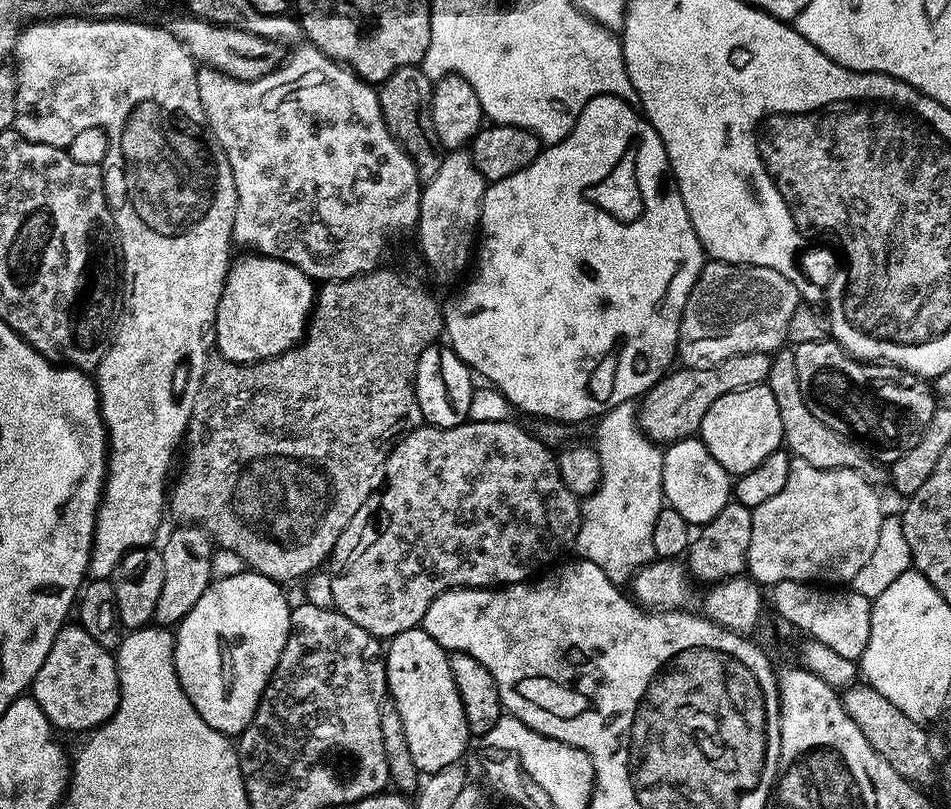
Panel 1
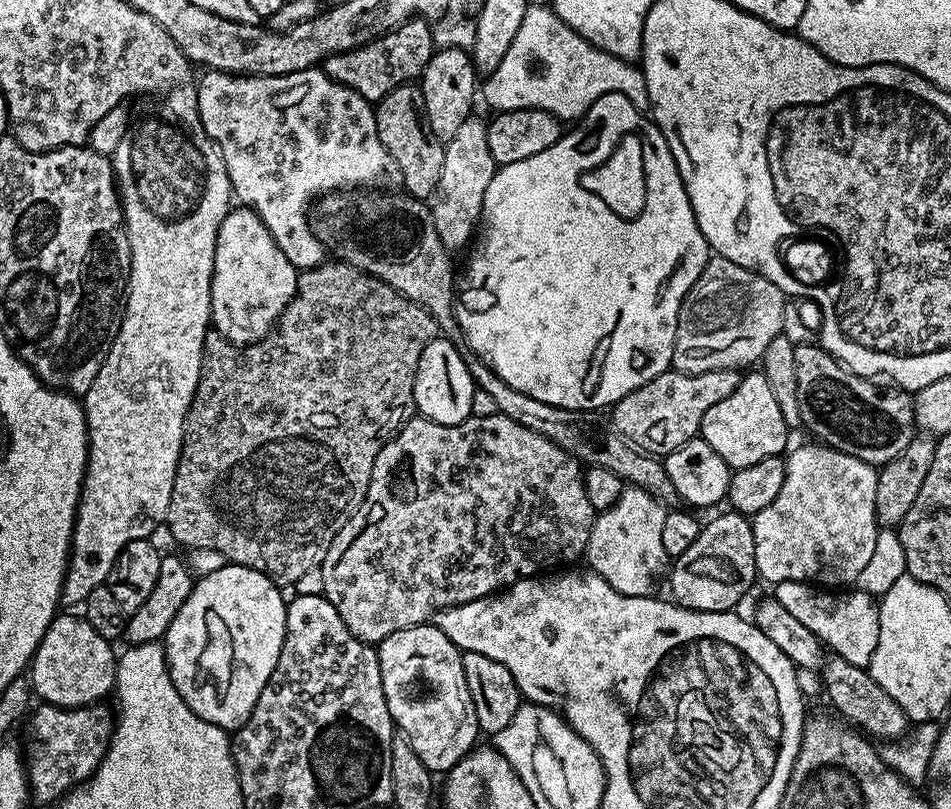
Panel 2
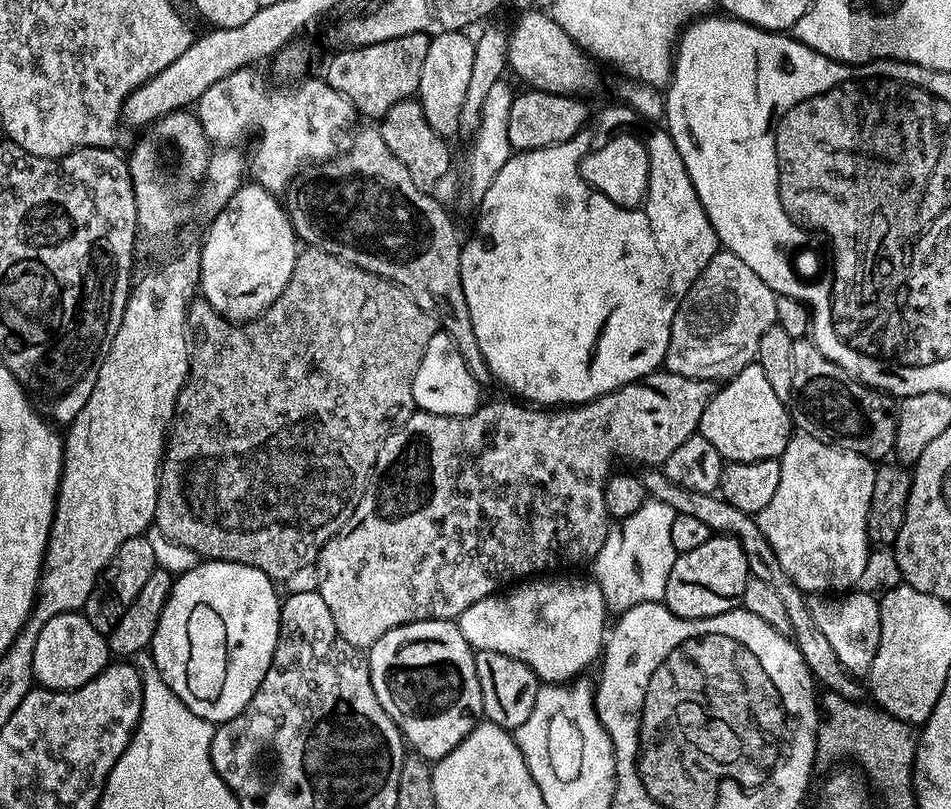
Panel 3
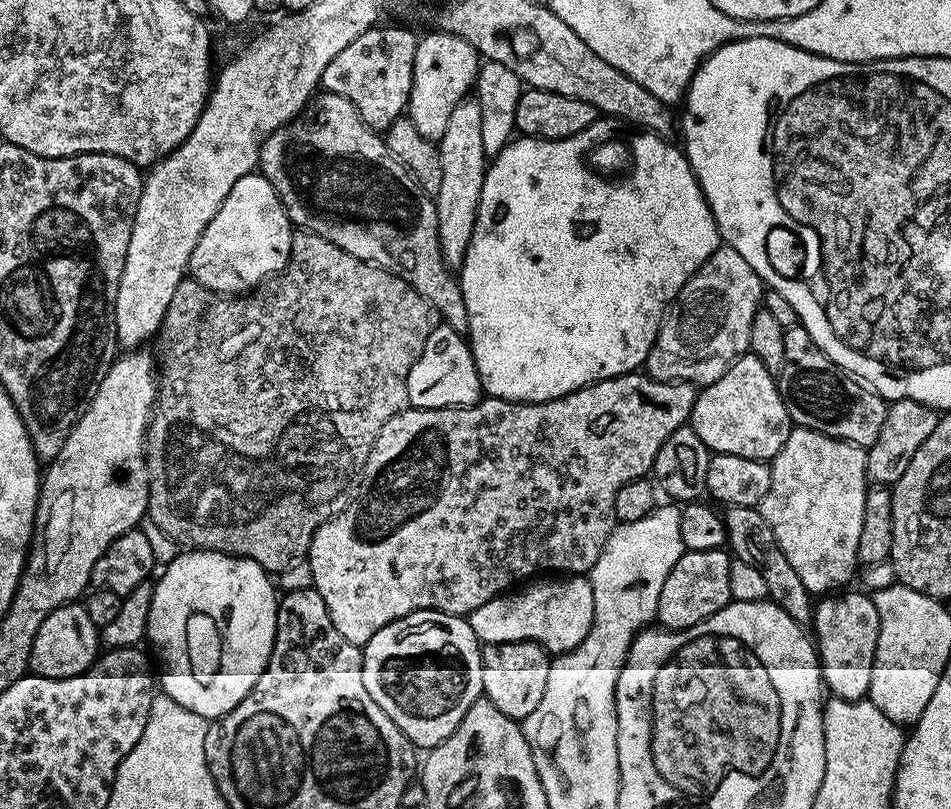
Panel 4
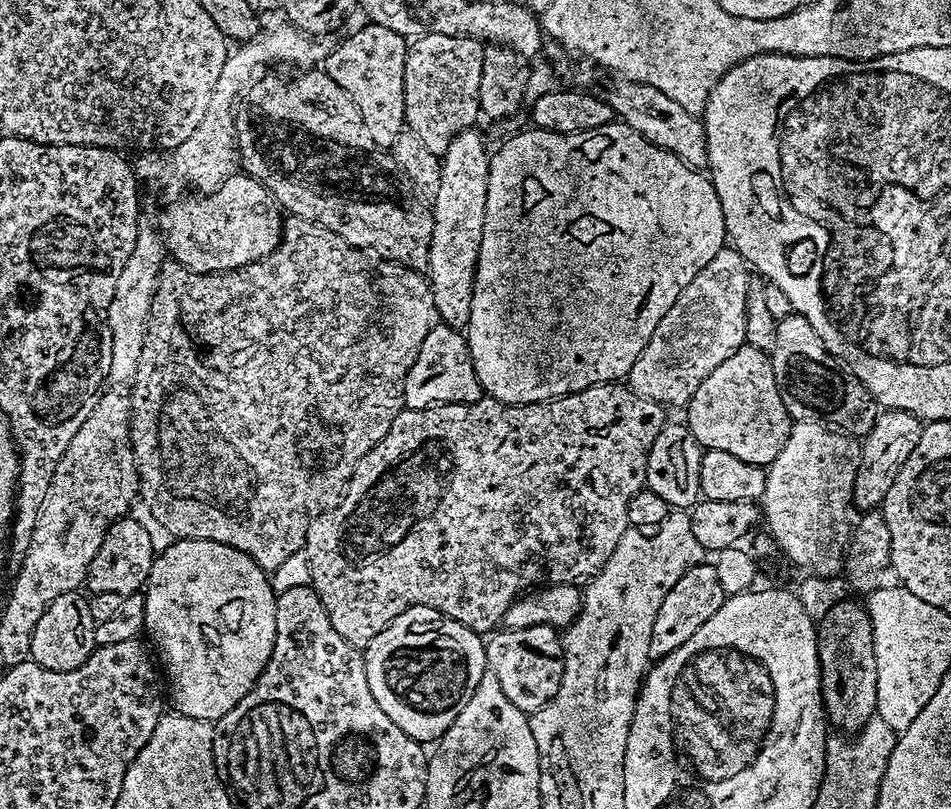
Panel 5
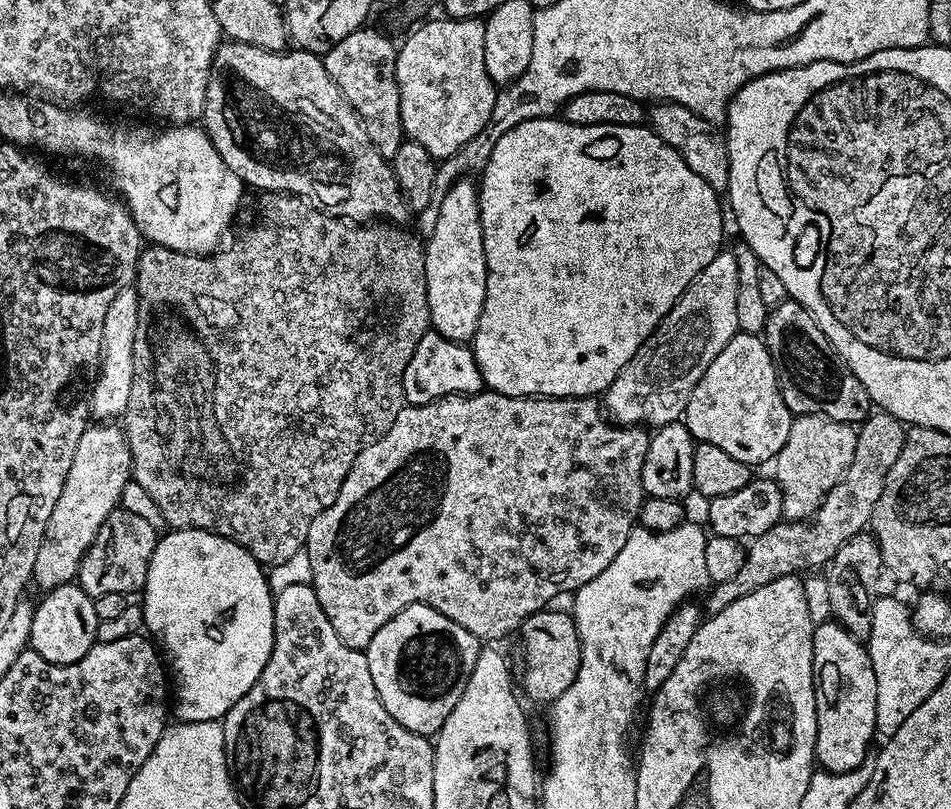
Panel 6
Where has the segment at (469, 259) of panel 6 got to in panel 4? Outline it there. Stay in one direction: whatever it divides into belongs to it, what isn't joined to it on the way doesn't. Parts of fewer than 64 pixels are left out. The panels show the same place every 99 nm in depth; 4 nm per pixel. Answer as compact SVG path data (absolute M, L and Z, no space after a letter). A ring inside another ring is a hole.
M466 98L454 106L446 134L438 142L442 158L442 186L434 197L438 214L438 238L442 258L449 269L459 269L474 234L478 202L482 198L484 173L490 163L482 146L482 106L475 98Z

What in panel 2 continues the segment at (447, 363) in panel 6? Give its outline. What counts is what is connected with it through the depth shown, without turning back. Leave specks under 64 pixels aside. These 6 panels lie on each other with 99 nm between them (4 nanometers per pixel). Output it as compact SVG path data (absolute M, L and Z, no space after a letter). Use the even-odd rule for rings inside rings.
M447 338L430 341L422 358L418 358L418 374L414 378L415 411L425 420L439 424L461 424L472 415L472 395L476 393L470 370L466 370L461 349Z

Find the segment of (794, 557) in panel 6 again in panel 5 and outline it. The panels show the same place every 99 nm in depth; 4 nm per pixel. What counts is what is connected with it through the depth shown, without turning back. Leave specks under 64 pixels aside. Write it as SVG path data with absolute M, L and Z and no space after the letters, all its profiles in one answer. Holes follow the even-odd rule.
M897 408L877 411L874 426L870 426L860 444L860 461L854 478L851 501L855 507L857 505L860 510L876 510L883 505L886 490L890 490L902 462L906 462L906 458L910 458L911 452L914 451L914 446L918 446L921 427L920 417L913 412Z

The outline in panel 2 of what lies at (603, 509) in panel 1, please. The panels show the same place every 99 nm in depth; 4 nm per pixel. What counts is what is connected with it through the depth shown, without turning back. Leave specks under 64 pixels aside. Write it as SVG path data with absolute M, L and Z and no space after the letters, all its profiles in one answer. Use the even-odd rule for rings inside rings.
M628 486L618 502L614 502L614 506L597 515L590 530L586 561L592 567L589 569L603 578L613 592L621 592L629 598L644 598L651 593L648 591L651 590L656 575L665 571L669 559L666 550L662 550L665 511L665 505L655 500L646 490Z

